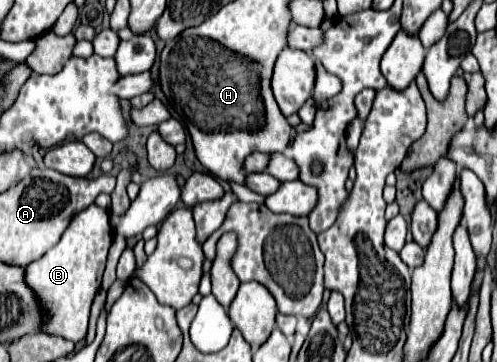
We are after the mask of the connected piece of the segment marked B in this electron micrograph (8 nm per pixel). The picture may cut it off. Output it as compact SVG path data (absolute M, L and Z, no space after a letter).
M96 204L76 214L62 234L60 242L50 248L40 260L26 266L26 282L48 312L48 322L42 328L46 334L60 334L72 342L82 342L88 334L88 316L92 300L102 284L106 254L113 241L110 214Z

